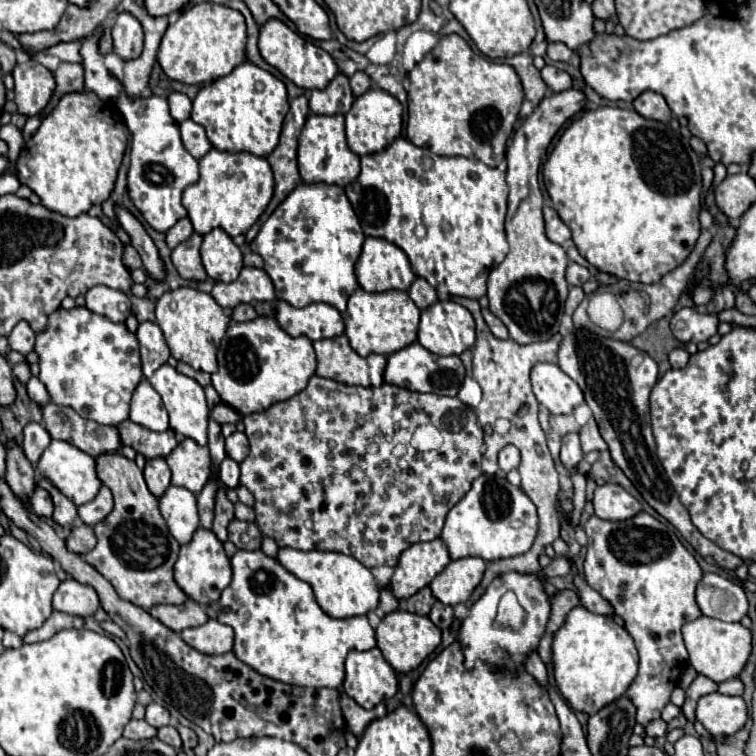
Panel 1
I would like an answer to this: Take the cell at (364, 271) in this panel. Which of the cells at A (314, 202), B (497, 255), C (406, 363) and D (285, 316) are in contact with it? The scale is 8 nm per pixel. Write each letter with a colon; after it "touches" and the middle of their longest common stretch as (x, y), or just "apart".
A: touches (356, 262)
B: touches (398, 247)
C: apart
D: apart

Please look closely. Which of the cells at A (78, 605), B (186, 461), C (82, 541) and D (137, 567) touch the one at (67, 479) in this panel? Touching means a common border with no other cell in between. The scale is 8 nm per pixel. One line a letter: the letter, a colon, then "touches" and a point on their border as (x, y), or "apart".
A: apart
B: apart
C: apart
D: touches (96, 472)

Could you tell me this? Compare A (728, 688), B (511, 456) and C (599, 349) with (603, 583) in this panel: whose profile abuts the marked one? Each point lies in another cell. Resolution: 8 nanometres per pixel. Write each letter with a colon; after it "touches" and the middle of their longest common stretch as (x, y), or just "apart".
A: apart
B: apart
C: touches (682, 538)

